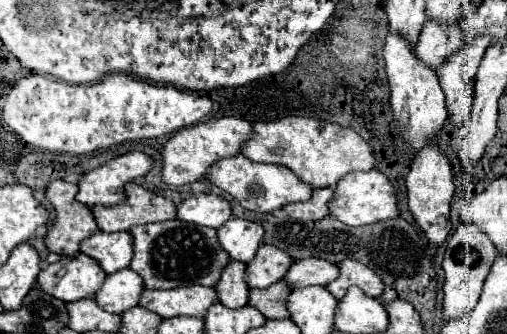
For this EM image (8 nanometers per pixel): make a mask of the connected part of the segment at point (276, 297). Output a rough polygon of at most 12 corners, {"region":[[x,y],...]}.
{"region":[[286,282],[250,290],[248,306],[266,318],[288,318]]}

